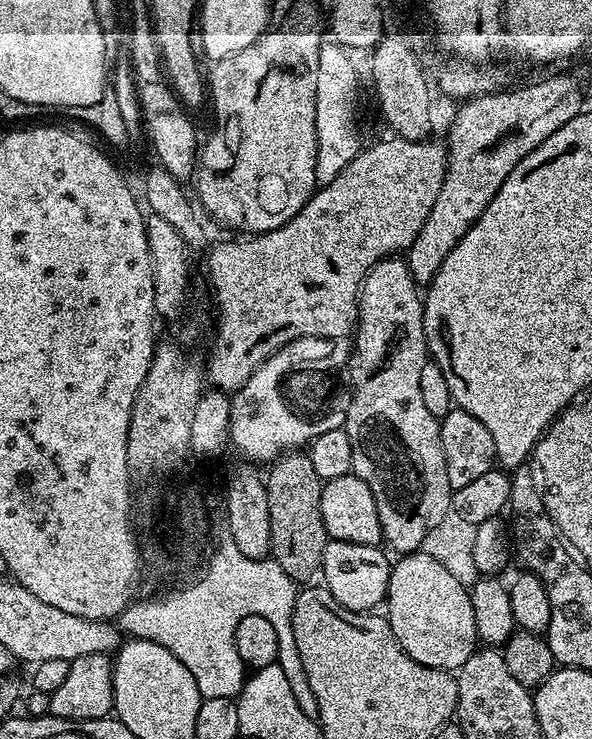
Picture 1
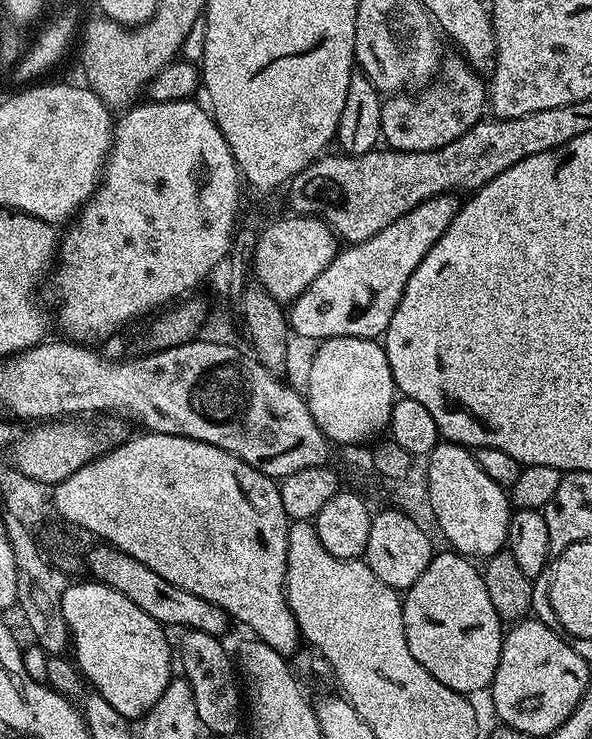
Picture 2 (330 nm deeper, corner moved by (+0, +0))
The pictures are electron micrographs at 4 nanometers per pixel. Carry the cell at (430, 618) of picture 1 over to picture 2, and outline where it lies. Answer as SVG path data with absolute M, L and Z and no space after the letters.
M440 550L422 570L422 578L402 596L404 629L410 654L450 690L473 694L491 685L504 641L502 621L486 594L481 569L455 550Z

